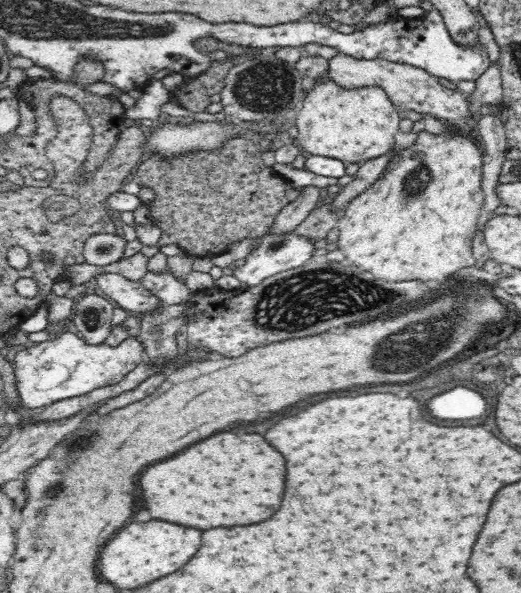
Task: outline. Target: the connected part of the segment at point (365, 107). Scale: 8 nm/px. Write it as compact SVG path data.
M323 79L313 85L297 108L296 138L312 155L331 157L346 164L359 163L393 150L399 122L396 107L381 87L345 89L331 79Z

